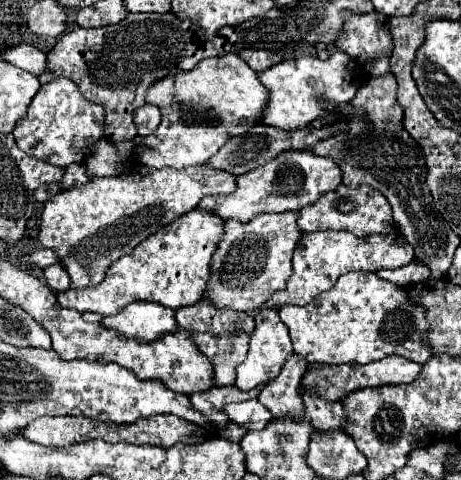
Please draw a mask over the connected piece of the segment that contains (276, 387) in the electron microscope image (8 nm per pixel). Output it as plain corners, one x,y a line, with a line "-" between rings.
293,354
285,364
281,366
281,372
277,378
269,380
261,396
257,398
275,418
281,416
301,416
303,414
303,400
297,394
301,378
307,370
307,360
301,360
301,356

